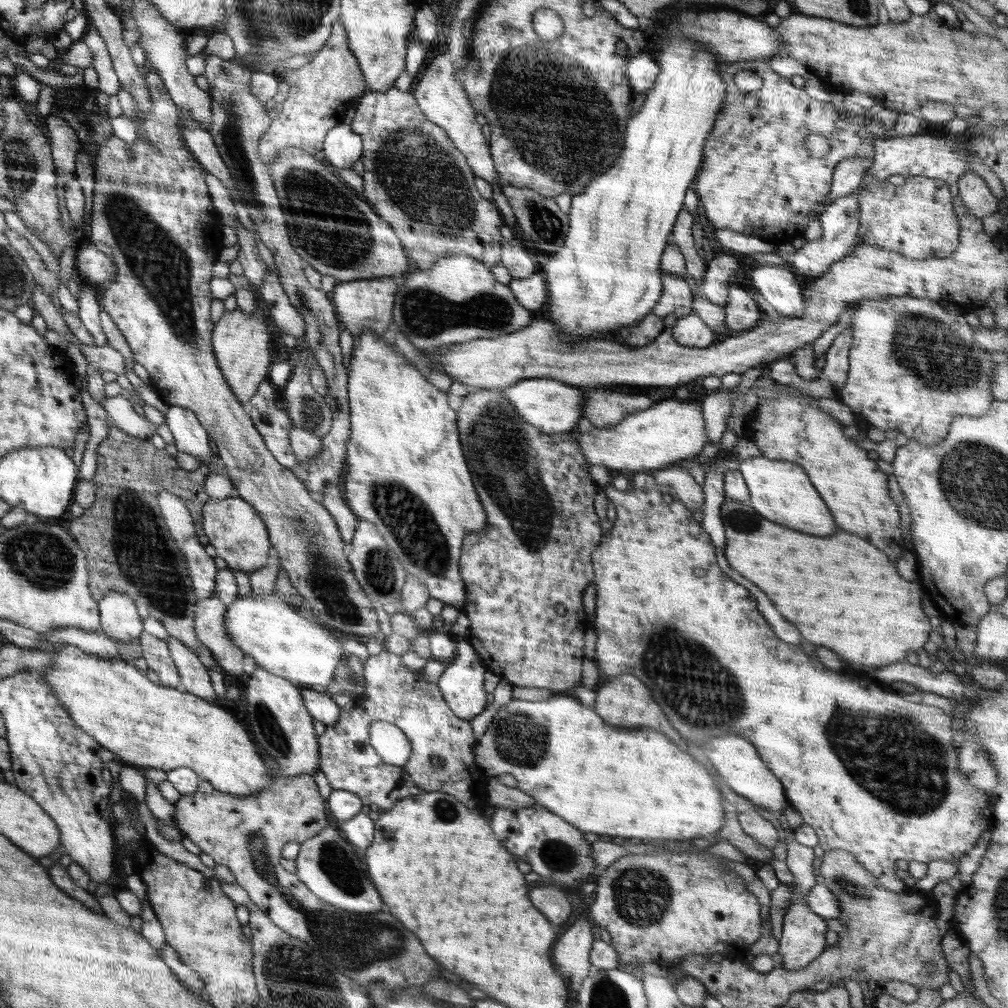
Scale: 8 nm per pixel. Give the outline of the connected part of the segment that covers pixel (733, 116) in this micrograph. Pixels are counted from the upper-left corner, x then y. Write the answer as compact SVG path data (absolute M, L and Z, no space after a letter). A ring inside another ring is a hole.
M762 59L722 63L717 74L724 81L726 94L722 110L714 122L714 130L704 142L702 166L697 178L696 194L704 206L706 218L718 228L728 228L745 234L757 236L762 241L794 242L803 240L811 216L819 215L826 209L825 200L831 191L834 168L841 160L852 157L872 157L877 137L864 128L866 118L856 116L853 122L840 118L833 102L822 102L810 98L804 89L797 88L790 79L774 72L766 63L766 98L746 98L746 92L734 84L733 78L740 70L764 72ZM810 134L820 134L828 140L830 151L826 156L810 156L806 151L806 138Z

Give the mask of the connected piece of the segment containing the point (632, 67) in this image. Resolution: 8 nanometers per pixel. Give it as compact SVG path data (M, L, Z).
M641 52L629 59L626 65L626 74L634 93L646 93L654 88L659 75L659 66L654 53Z

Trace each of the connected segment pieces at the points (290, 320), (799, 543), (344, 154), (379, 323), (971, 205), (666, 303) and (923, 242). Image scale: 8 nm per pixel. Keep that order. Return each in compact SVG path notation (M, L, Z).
M267 270L263 285L260 287L262 300L266 302L270 316L282 332L295 336L300 342L305 336L305 322L301 314L292 306L278 276Z
M725 498L720 514L726 537L723 553L730 568L758 584L760 590L766 592L766 596L776 604L776 610L786 620L790 620L802 632L802 636L806 636L806 640L834 650L850 664L851 669L863 671L866 666L870 673L872 666L906 660L908 650L917 653L924 644L928 644L933 629L920 606L920 598L924 596L922 586L902 580L886 554L882 554L866 540L848 532L836 532L826 538L800 534L770 522L744 501Z
M338 124L326 134L323 150L325 161L334 169L352 169L363 153L362 137L348 124Z
M393 277L354 280L339 283L330 294L333 306L340 314L340 327L348 330L354 336L359 336L365 330L383 335L393 322L395 294L399 288Z
M966 172L958 180L959 197L967 210L976 218L992 215L998 208L998 199L993 195L986 181L974 172Z
M663 273L662 294L651 310L656 316L675 314L677 318L693 312L693 292L689 284L678 275Z
M864 176L861 184L863 184L863 189L859 192L859 229L857 232L857 240L858 242L865 242L868 245L876 245L880 248L884 248L886 250L890 250L894 253L900 253L902 256L906 256L908 258L915 258L916 260L922 260L926 258L948 258L959 244L959 220L956 218L956 213L954 212L953 198L950 196L949 185L944 183L943 181L938 181L937 179L926 178L924 176L911 176L905 178L905 184L894 185L892 183L881 183L881 182L872 182L872 178L868 178L868 176Z

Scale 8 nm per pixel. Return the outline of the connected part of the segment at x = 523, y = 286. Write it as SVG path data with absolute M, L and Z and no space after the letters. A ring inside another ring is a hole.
M540 272L534 273L528 278L513 278L508 286L514 293L516 300L528 310L536 311L547 303L546 281Z

